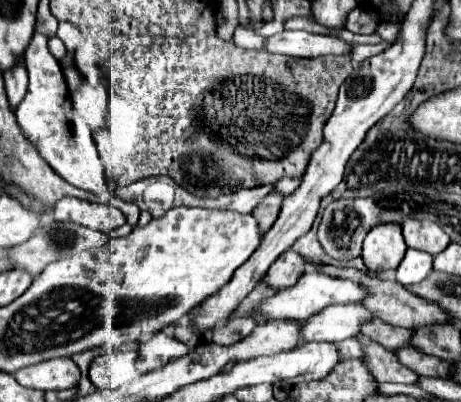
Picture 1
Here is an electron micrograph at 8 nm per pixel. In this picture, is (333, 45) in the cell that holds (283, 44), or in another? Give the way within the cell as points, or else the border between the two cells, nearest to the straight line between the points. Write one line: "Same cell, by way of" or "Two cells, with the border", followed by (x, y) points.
Same cell, by way of (308, 46)

